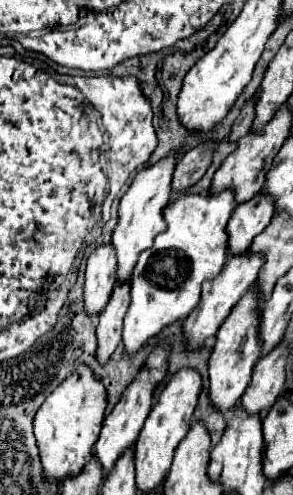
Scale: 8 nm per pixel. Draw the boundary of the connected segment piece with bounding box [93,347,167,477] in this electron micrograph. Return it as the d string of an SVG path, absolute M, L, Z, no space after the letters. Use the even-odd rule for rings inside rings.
M157 347L147 359L147 369L143 369L137 375L137 379L125 389L125 393L123 393L121 401L115 405L115 409L105 417L101 435L99 435L95 449L93 449L93 457L99 461L99 465L103 469L103 477L107 477L111 473L111 469L115 467L117 459L135 445L139 431L143 429L143 423L145 423L145 419L151 411L151 405L153 405L153 389L159 385L159 381L165 377L165 373L167 373L167 349Z

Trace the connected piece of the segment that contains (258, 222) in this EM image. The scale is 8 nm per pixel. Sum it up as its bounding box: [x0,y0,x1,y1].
[227,193,275,257]

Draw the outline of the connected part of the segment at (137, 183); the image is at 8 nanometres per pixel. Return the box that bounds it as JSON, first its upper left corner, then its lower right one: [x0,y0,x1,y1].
[113,153,179,283]

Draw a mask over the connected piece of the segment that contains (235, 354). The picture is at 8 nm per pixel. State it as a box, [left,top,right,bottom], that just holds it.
[209,293,261,413]

